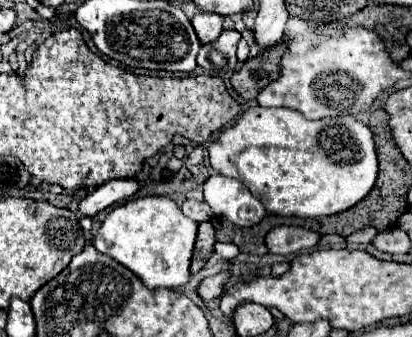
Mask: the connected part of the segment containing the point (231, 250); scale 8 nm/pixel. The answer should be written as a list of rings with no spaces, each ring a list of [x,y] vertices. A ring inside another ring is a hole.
[[[217,242],[215,244],[215,252],[227,260],[233,260],[237,254],[239,254],[239,248],[235,244],[223,244],[223,242]]]

